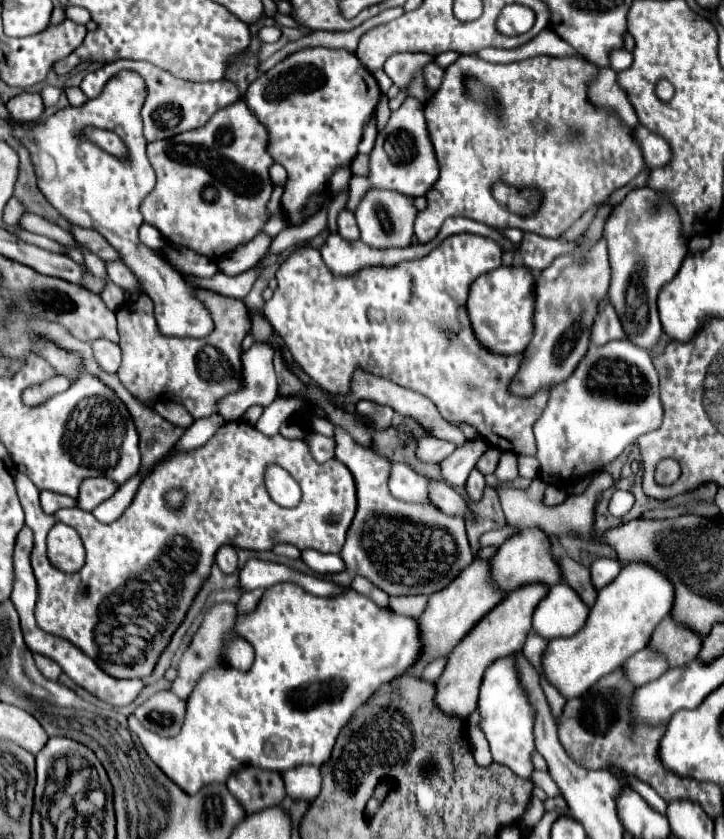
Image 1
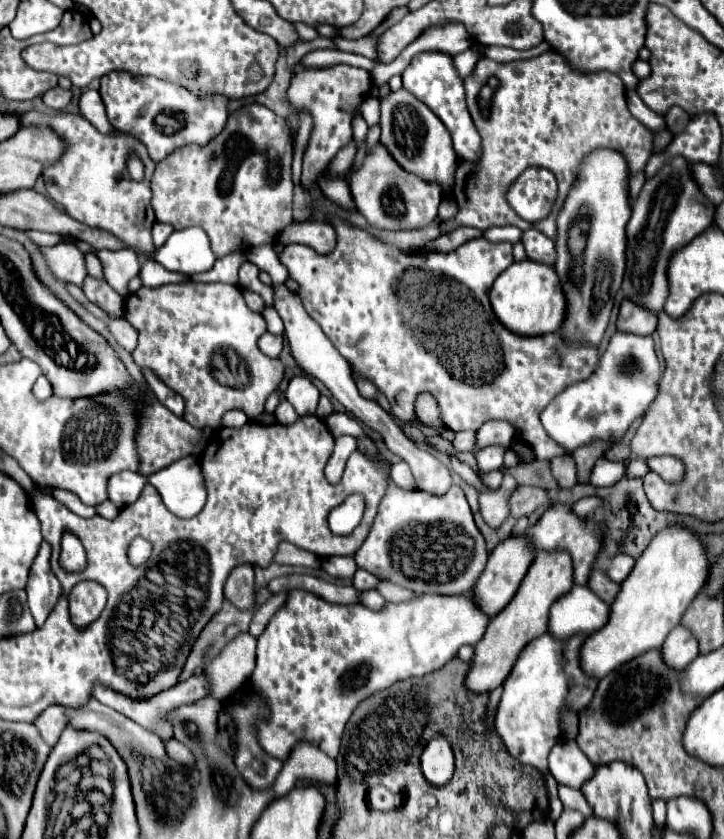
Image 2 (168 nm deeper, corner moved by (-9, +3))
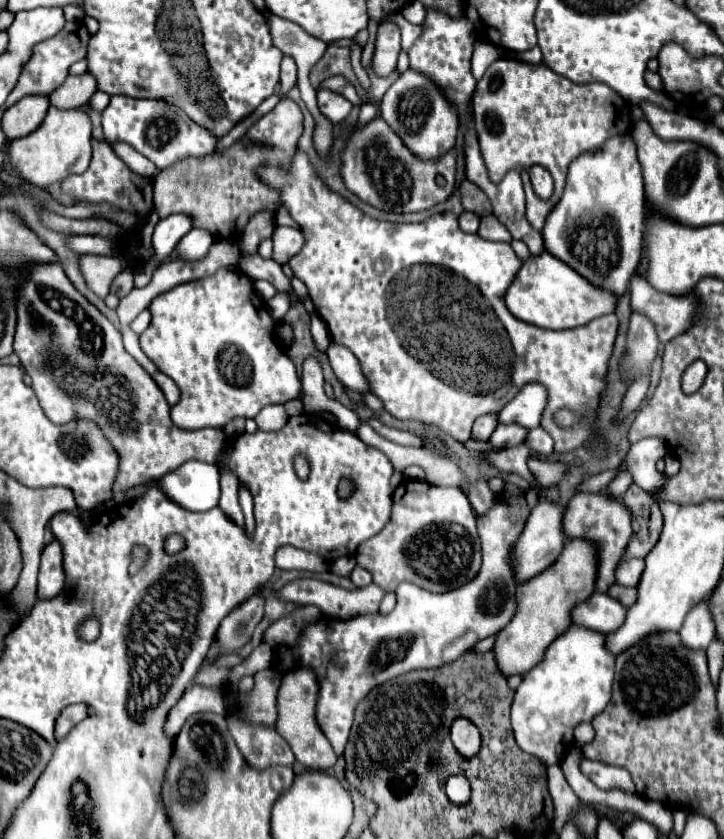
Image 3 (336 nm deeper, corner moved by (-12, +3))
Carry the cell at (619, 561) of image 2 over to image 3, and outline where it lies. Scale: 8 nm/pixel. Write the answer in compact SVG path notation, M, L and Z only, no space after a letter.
M625 559L625 561L619 563L619 567L615 571L615 583L635 587L639 583L639 579L641 579L643 569L645 569L643 559Z

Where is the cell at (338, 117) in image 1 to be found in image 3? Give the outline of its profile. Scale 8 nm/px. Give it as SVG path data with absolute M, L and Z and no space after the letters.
M317 91L317 103L321 113L333 123L333 125L341 125L345 123L345 119L349 117L353 105L351 101L347 101L343 95L333 93L333 91Z

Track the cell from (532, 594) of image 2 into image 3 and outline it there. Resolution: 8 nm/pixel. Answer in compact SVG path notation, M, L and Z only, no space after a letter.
M569 539L563 547L563 553L559 555L559 559L549 565L549 569L545 569L543 573L539 573L537 577L529 579L527 583L521 583L517 589L517 611L513 615L513 619L505 625L505 629L501 629L497 633L495 645L493 645L493 653L495 659L499 663L499 671L505 677L511 675L523 675L527 673L533 665L537 665L543 659L545 649L561 635L569 629L571 625L571 609L579 603L585 601L591 593L593 593L593 585L595 585L595 571L597 571L597 559L595 559L595 545L591 541L585 539Z

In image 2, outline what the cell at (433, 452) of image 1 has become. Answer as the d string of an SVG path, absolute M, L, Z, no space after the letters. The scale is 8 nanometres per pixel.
M460 431L454 437L454 447L458 451L474 451L474 443L476 443L476 431Z

